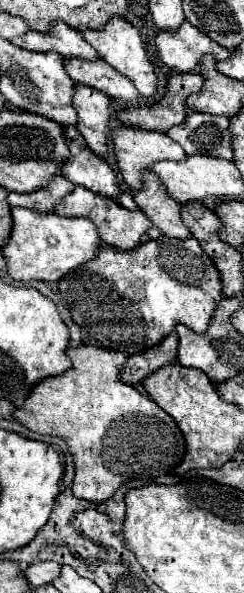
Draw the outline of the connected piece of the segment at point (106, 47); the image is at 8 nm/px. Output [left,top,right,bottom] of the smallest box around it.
[84,19,158,99]

